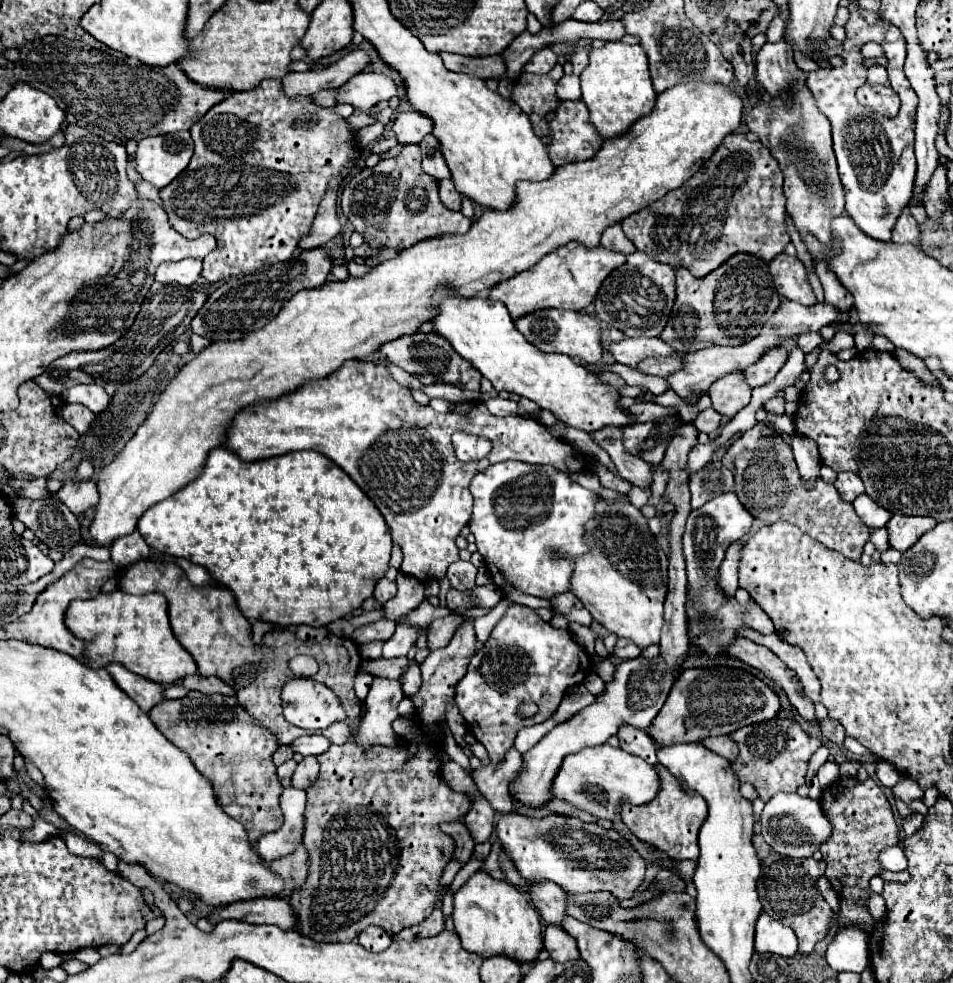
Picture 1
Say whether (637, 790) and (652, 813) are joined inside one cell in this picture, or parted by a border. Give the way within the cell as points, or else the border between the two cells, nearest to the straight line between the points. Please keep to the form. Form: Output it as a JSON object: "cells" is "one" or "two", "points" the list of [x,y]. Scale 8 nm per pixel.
{"cells":"two","points":[[621,816],[621,806],[625,802],[635,806],[647,805],[653,802],[656,795],[661,791],[661,781],[657,771]]}

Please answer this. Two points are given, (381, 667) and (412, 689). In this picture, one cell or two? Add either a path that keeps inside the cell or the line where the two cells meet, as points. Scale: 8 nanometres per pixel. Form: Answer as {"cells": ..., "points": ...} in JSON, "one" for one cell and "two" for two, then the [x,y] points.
{"cells":"two","points":[[399,680],[402,678],[402,675],[408,670],[409,664],[411,662],[409,661],[409,658],[407,656]]}

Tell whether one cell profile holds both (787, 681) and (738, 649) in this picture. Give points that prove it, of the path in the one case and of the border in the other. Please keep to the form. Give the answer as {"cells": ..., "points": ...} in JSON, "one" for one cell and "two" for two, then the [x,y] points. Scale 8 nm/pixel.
{"cells":"one","points":[[762,665]]}

